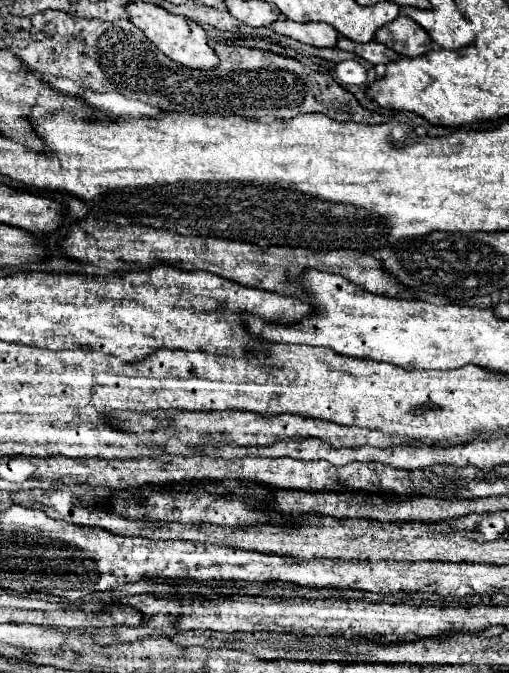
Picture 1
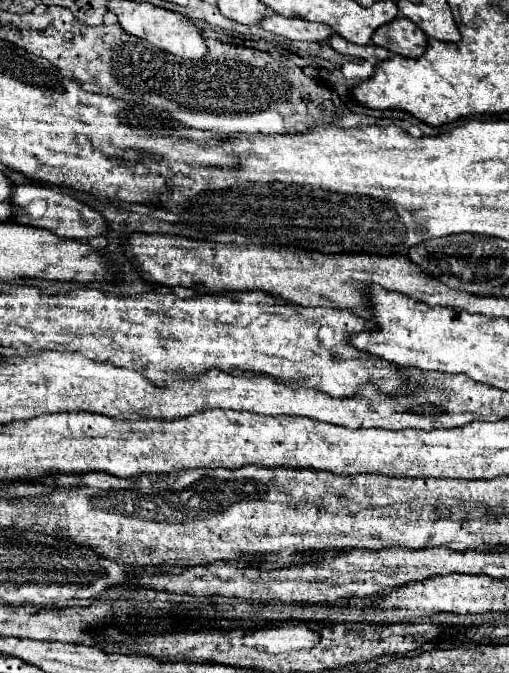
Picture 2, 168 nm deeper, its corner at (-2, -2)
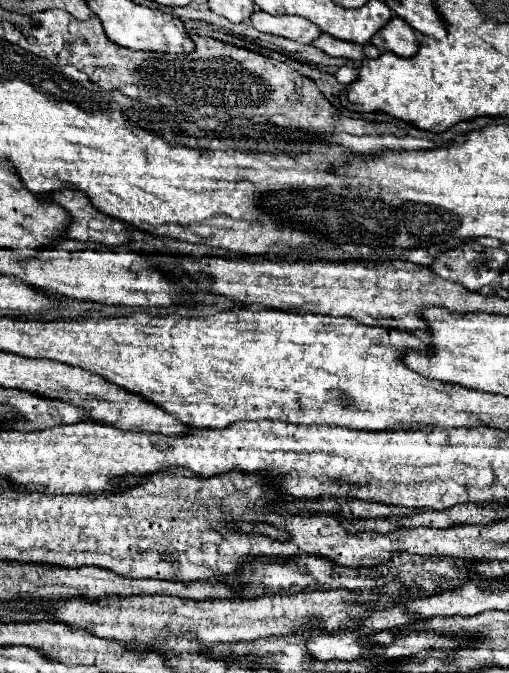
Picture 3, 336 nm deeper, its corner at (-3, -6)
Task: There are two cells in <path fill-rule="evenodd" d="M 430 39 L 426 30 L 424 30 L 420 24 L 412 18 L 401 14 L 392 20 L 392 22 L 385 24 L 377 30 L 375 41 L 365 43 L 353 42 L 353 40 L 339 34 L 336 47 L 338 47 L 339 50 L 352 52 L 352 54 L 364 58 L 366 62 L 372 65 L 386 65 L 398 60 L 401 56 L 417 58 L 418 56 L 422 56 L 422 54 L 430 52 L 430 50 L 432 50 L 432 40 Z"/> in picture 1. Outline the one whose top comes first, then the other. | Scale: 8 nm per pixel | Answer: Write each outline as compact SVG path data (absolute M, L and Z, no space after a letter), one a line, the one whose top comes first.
M398 15L392 22L377 30L375 41L395 50L401 56L417 58L432 50L432 40L420 24L406 15Z
M342 34L338 35L336 47L338 47L339 50L352 52L352 54L364 58L366 62L372 65L386 65L401 58L395 50L391 50L391 48L380 44L380 42L353 42L353 40L342 36Z

